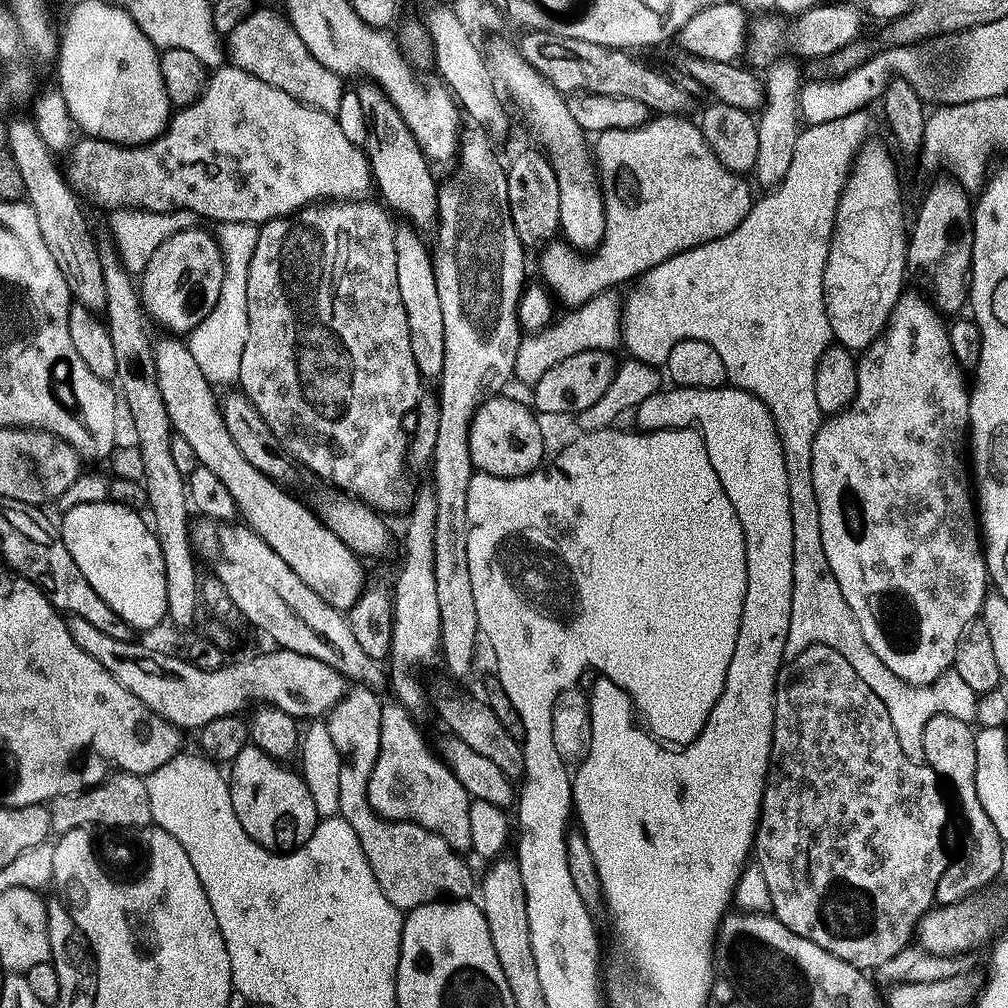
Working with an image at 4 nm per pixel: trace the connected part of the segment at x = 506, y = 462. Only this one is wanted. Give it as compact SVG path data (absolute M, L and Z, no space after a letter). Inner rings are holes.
M499 394L489 397L477 408L469 426L468 444L473 469L488 472L492 476L527 476L541 467L540 459L544 456L544 432L535 420L533 409L516 400L511 400L508 394Z

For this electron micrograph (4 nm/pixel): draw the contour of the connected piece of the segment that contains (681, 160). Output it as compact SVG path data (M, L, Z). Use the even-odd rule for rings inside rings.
M653 115L646 123L637 128L628 130L606 130L599 133L594 140L594 168L598 173L598 181L604 194L604 213L606 214L606 230L604 231L604 240L591 253L589 260L583 260L581 253L573 248L567 242L548 242L543 245L544 253L540 256L540 272L544 275L543 283L549 293L557 301L559 299L564 304L569 304L569 309L579 308L587 300L595 298L600 293L607 293L612 290L615 284L627 285L629 282L635 281L637 278L649 272L654 266L658 266L662 262L666 262L666 258L670 258L674 254L684 252L688 248L697 248L700 244L705 244L711 240L720 240L726 234L730 234L742 222L742 218L746 218L746 214L750 214L754 203L754 195L752 196L753 185L747 184L745 177L738 172L731 172L722 164L720 159L713 154L711 146L706 142L706 138L700 133L700 125L695 119L690 119L687 115Z

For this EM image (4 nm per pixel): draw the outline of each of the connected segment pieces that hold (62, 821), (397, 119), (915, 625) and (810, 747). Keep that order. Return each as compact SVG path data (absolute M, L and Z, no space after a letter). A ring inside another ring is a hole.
M117 771L109 778L105 784L100 784L97 788L85 787L83 790L71 796L57 796L47 805L52 823L52 832L59 834L69 832L75 828L88 828L96 826L92 824L101 824L104 828L132 828L128 830L144 830L152 824L152 815L150 814L150 794L146 794L144 780L139 775L132 775L129 772Z
M364 82L360 89L355 89L354 95L360 104L363 123L368 123L370 130L364 141L365 156L368 157L375 187L383 196L381 199L389 209L404 214L417 231L425 232L438 220L439 185L437 179L434 180L429 161L392 99L378 85Z
M905 290L900 293L898 302L894 306L894 310L890 314L888 324L884 328L884 333L878 337L875 342L864 349L862 355L859 357L856 365L856 373L858 374L858 386L856 387L856 396L852 403L842 412L838 412L827 417L828 420L824 425L815 429L815 436L811 441L812 454L813 454L813 486L817 494L817 502L820 507L821 516L821 533L824 535L824 553L830 562L830 570L834 574L834 578L838 582L838 586L842 590L842 594L846 598L846 602L850 606L850 610L854 614L854 618L858 622L858 626L864 635L864 641L870 646L870 650L874 650L874 654L878 654L878 658L882 658L882 662L894 674L898 674L898 678L902 678L908 684L915 684L917 686L931 686L937 680L943 677L944 673L953 667L956 658L956 647L961 642L962 637L965 635L964 627L971 622L972 619L981 615L984 607L984 597L989 595L990 592L990 577L988 575L987 562L985 560L985 549L982 547L982 533L978 527L978 508L974 503L974 484L970 479L970 464L966 459L966 445L969 443L969 419L968 419L968 402L969 402L969 385L965 382L964 385L964 372L960 369L960 364L956 361L956 356L952 353L952 340L948 337L948 328L943 324L941 313L933 308L931 303L919 291L911 292Z
M812 644L806 650L796 653L791 662L785 663L776 677L772 759L768 762L768 779L764 782L760 821L756 823L754 841L754 860L765 875L767 889L770 890L770 908L782 926L794 930L794 934L802 938L810 938L810 942L822 946L822 950L861 970L877 970L899 951L909 947L917 935L925 912L933 907L938 878L942 878L950 863L950 856L944 853L944 827L948 824L948 808L944 805L939 783L941 781L936 771L928 763L911 760L902 754L898 734L894 734L894 722L890 722L890 714L882 698L878 698L878 694L874 694L874 690L870 690L862 678L858 678L854 666L846 662L841 652L825 644Z

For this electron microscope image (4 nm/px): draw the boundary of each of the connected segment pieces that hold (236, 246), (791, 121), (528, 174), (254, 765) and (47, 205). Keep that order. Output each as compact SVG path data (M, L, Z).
M226 222L215 229L216 241L220 243L220 253L224 255L222 290L215 303L214 310L194 331L187 333L186 343L190 354L194 354L194 362L198 362L198 370L213 386L220 384L235 385L240 379L242 366L242 350L246 350L246 334L248 333L248 303L246 302L246 278L250 270L250 258L254 254L254 246L258 242L259 227L246 222Z
M780 56L764 72L765 101L757 117L758 157L752 171L758 186L760 184L765 188L774 188L780 184L794 156L800 133L799 94L802 87L797 63L799 61L795 57Z
M528 148L518 153L506 169L512 222L517 238L531 250L553 239L553 234L559 229L561 192L558 190L557 174L547 155L538 148Z
M245 746L237 754L234 763L231 765L232 776L228 780L230 790L230 802L234 814L238 814L238 822L242 822L242 830L254 838L256 844L261 844L263 848L273 850L291 850L301 848L302 845L314 834L318 823L316 816L316 800L313 789L309 788L304 781L303 775L287 772L275 759L265 755L262 751L253 746Z
M28 118L12 121L4 142L14 162L17 163L18 170L21 171L25 197L35 212L42 240L57 264L61 265L69 295L92 311L103 311L106 306L106 287L96 238L93 231L90 232L77 193L68 184L63 171L57 169L55 155L40 138L35 123Z

